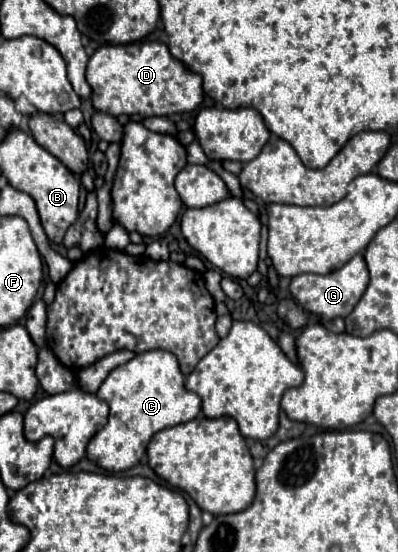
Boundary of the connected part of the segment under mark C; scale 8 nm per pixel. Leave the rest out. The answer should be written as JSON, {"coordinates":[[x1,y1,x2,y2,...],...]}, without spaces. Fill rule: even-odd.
{"coordinates":[[149,350,109,372,97,396,111,408,109,422,91,438,87,458,109,472,129,470,145,456,151,436,163,428,193,420,201,412,201,398,185,388,185,376,179,370,175,354,167,350]]}

